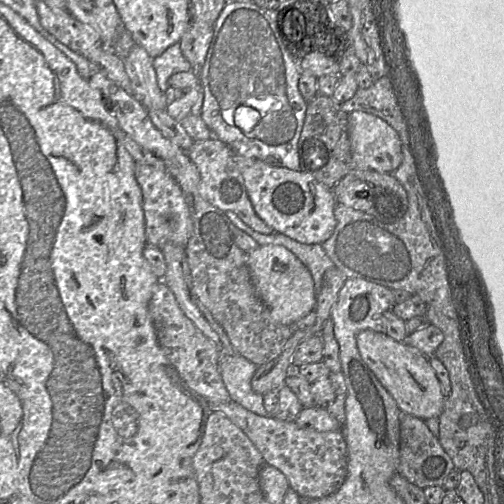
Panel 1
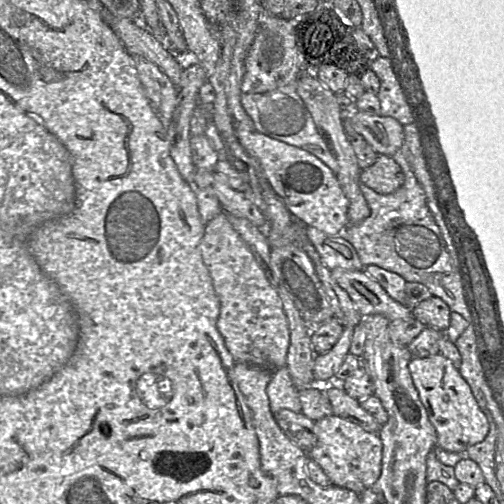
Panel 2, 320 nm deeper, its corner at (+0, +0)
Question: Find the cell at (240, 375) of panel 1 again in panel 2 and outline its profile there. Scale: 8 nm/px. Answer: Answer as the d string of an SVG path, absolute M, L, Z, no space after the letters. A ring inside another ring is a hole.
M286 366L274 370L266 392L273 414L282 409L288 409L295 413L301 412L302 406L298 398L298 391L292 382Z

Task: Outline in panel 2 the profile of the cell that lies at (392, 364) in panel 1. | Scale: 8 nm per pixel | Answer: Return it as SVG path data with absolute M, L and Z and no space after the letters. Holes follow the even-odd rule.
M437 353L425 358L412 358L408 363L412 381L428 418L437 434L437 447L449 452L465 453L466 449L485 439L489 425L467 382L452 362Z

